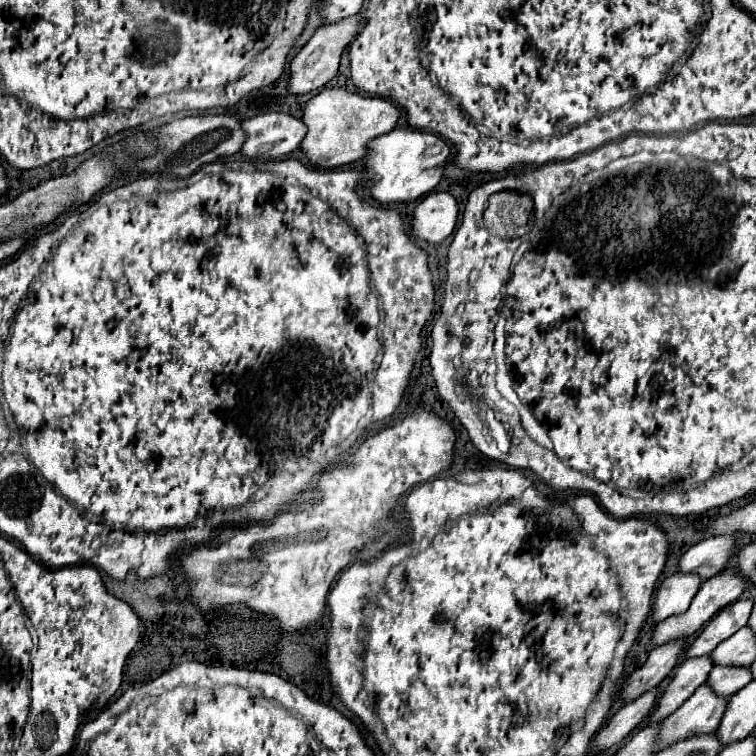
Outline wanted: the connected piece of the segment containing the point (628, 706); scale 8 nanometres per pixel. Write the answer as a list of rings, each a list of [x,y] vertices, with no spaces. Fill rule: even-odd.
[[[653,687],[649,691],[645,691],[643,695],[639,695],[637,699],[625,703],[613,717],[611,721],[597,733],[595,743],[597,749],[609,749],[611,745],[623,741],[635,727],[639,727],[653,711],[655,703],[659,697],[659,687]]]

